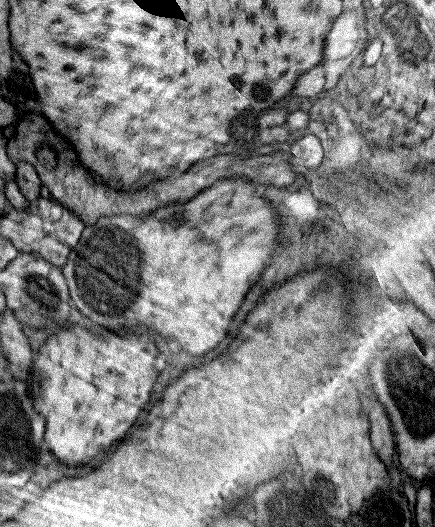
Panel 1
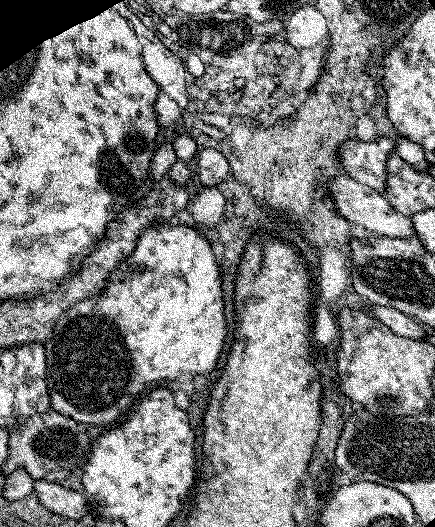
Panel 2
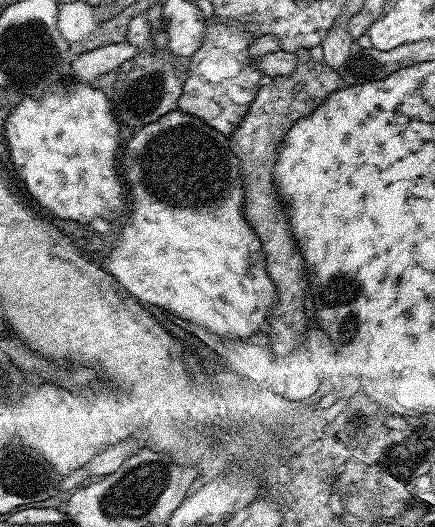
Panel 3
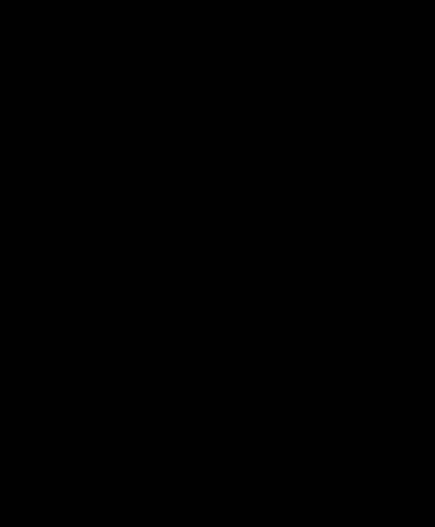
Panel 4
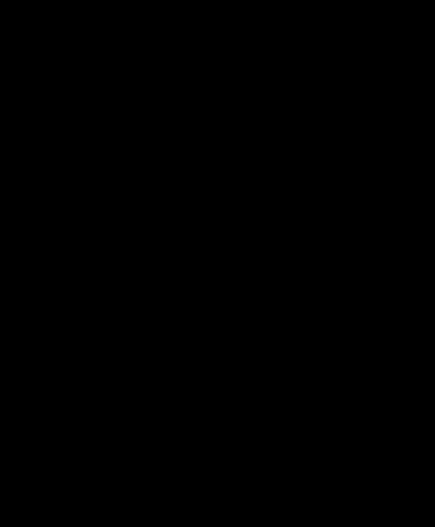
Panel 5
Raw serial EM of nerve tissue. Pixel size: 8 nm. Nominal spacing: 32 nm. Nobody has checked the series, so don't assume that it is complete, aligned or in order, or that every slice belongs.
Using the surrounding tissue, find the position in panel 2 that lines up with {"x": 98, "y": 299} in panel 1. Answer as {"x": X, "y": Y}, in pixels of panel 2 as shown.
{"x": 101, "y": 397}

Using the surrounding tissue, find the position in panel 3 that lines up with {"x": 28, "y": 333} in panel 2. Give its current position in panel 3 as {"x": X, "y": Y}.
{"x": 248, "y": 128}

